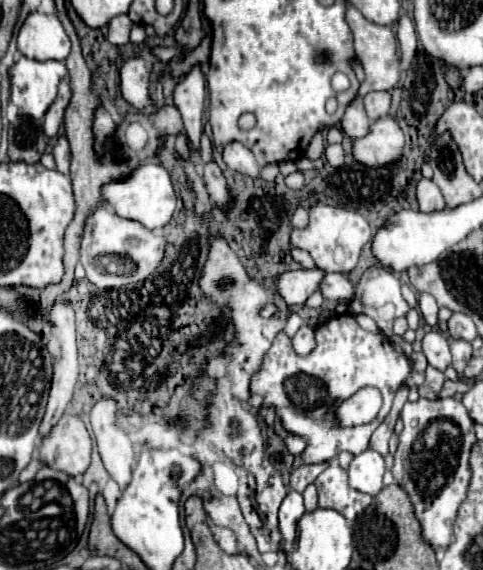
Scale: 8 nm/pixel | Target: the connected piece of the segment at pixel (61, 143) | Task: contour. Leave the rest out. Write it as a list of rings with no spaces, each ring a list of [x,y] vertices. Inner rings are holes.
[[[59,136],[55,146],[53,146],[53,156],[57,162],[57,170],[61,174],[69,174],[69,160],[71,160],[71,150],[69,150],[69,142],[65,136]]]

